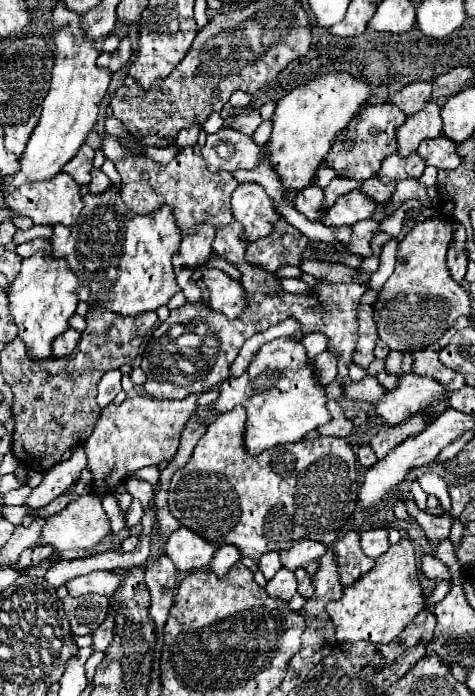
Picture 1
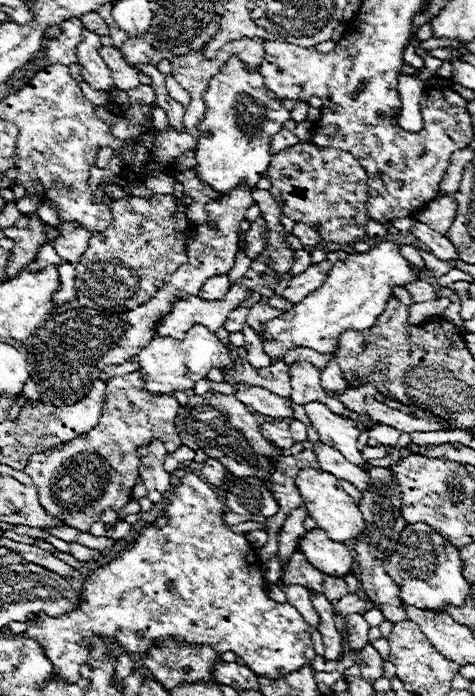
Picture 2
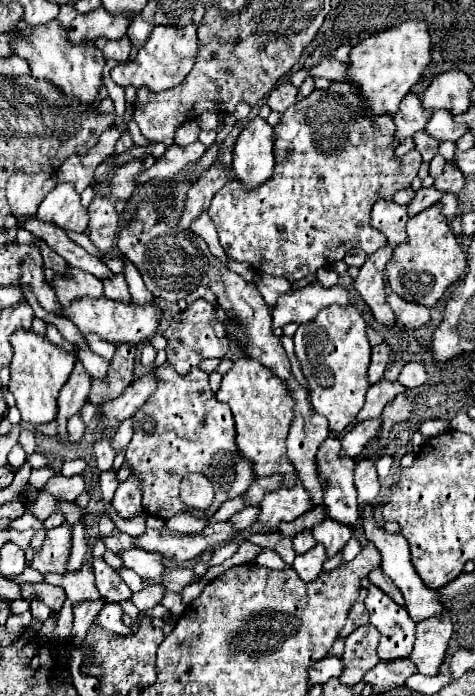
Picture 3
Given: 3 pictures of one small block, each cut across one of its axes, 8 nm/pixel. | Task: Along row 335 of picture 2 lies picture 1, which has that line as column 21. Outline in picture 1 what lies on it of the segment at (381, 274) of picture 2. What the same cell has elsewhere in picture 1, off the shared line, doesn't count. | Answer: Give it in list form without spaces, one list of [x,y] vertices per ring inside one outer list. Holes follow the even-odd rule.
[[[42,252],[22,260],[22,270],[10,284],[8,298],[10,316],[18,326],[18,338],[26,344],[30,360],[42,362],[52,356],[52,342],[68,330],[68,318],[76,312],[78,284],[76,274],[64,264],[64,260],[44,256]]]

